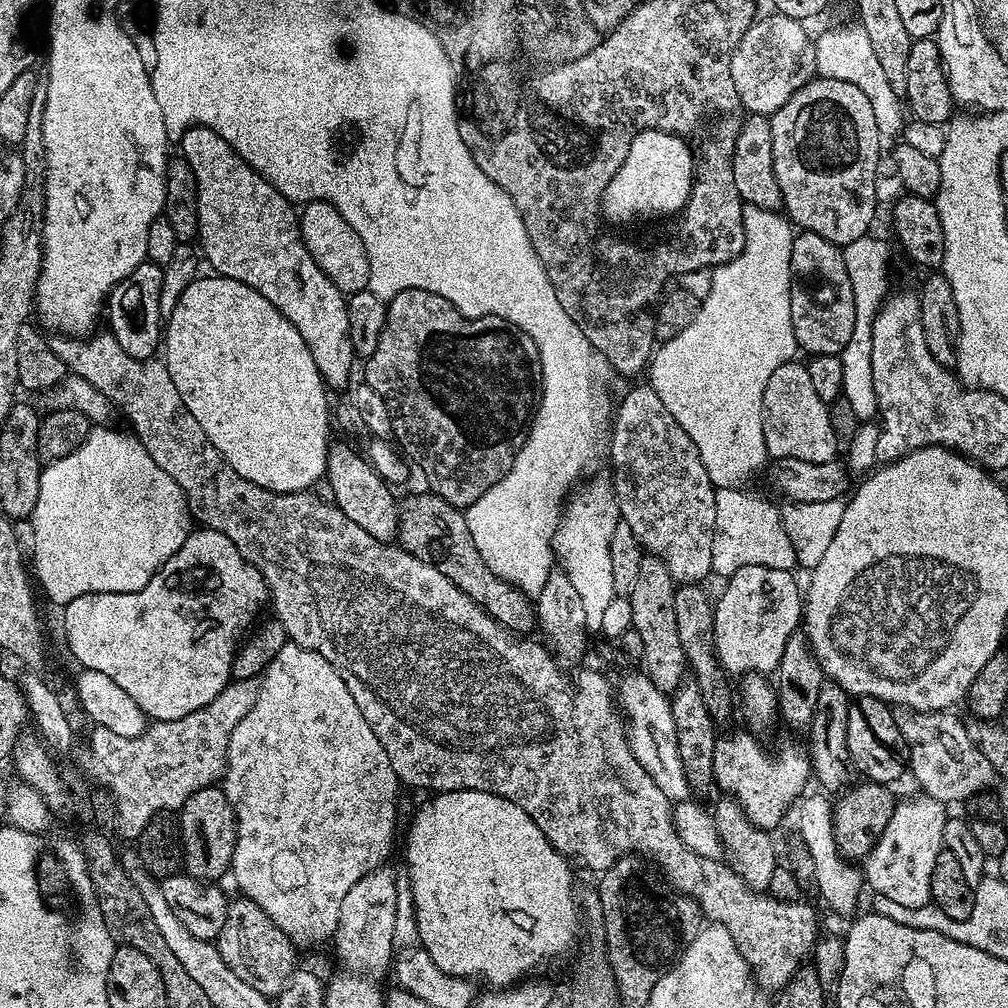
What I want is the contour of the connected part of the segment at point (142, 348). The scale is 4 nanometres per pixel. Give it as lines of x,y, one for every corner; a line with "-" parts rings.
145,262
139,264
130,275
122,278
114,286
106,301
107,327
114,338
118,338
118,346
130,354
130,358
151,360
161,351
162,337
166,327
166,317
160,309
160,283
164,277
164,269
159,264

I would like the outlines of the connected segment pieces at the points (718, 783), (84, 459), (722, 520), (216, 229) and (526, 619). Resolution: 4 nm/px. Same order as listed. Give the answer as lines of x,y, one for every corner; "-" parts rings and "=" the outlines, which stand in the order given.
743,730
744,732
732,732
729,734
729,736
724,736
721,735
719,739
716,741
716,745
714,746
714,760
713,760
713,778
714,778
714,784
715,787
718,789
719,787
721,788
723,795
725,797
731,798
733,800
738,801
740,805
742,806
742,810
746,814
746,818
750,818
750,822
754,822
754,826
758,826
759,828
765,829
765,830
773,830
772,828
776,828
779,826
780,823
783,822
784,820
784,815
787,814
788,812
788,807
795,805
797,801
801,799
805,795
806,789
804,787
807,786
808,780
810,784
810,777
813,775
813,770
812,770
812,762
811,759
805,751
803,747
800,748
796,744
788,744
785,746
784,749
781,750
780,753
777,754
776,757
773,758
770,753
767,752
766,749
763,748
762,745
759,744
757,737
753,735
751,731
748,730
=
112,426
93,427
86,442
82,442
82,446
78,450
74,450
74,454
66,454
66,458
55,460
54,463
47,465
40,474
38,502
30,517
30,525
32,524
32,556
30,552
30,560
31,563
32,560
36,563
35,579
38,584
38,579
40,579
45,594
57,606
69,604
74,598
91,592
137,592
142,590
142,586
146,586
146,582
150,582
150,578
154,578
158,569
180,549
182,542
186,542
189,532
194,528
194,521
188,507
188,497
184,495
178,482
174,482
174,478
170,478
170,474
166,474
166,470
162,470
162,466
158,466
158,462
154,462
154,458
150,458
150,454
142,446
142,442
136,439
131,431
119,432
116,428
108,427
=
743,487
716,489
717,529
714,530
713,573
727,578
742,570
742,566
774,566
774,570
792,572
797,567
795,550
783,528
781,509
777,506
775,508
770,501
763,500
760,496
751,496
744,491
748,490
=
187,128
178,141
178,147
190,170
194,170
198,186
198,244
203,259
205,256
212,267
209,269
217,276
229,276
258,290
258,294
262,294
262,298
275,306
294,326
294,330
302,334
325,385
332,390
346,387
354,363
346,318
348,301
338,286
334,286
334,282
330,282
330,278
318,270
318,262
310,258
310,250
306,250
302,242
300,217
292,201
270,186
270,182
258,175
214,130
=
423,490
417,496
400,504
400,525
396,527
399,547
405,548
414,558
422,563
434,566
438,574
446,574
450,582
458,586
480,605
485,612
495,618
501,627
512,634
528,634
537,627
536,606
533,597
518,590
510,582
498,578
482,562
482,554
478,554
478,546
474,546
474,538
470,538
470,526
466,526
466,518
461,509
436,495
431,490

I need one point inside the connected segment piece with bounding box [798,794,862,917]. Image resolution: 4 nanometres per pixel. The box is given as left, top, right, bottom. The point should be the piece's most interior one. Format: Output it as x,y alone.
837,879

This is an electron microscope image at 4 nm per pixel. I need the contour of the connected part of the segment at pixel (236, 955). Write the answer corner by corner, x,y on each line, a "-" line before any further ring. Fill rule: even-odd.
236,898
229,903
226,924
214,943
222,954
222,962
226,962
226,966
230,966
242,982
254,986
258,994
269,998
279,996
298,967
296,945
286,938
286,934
282,934
282,930
278,930
278,926
274,926
266,910
258,907
253,900

